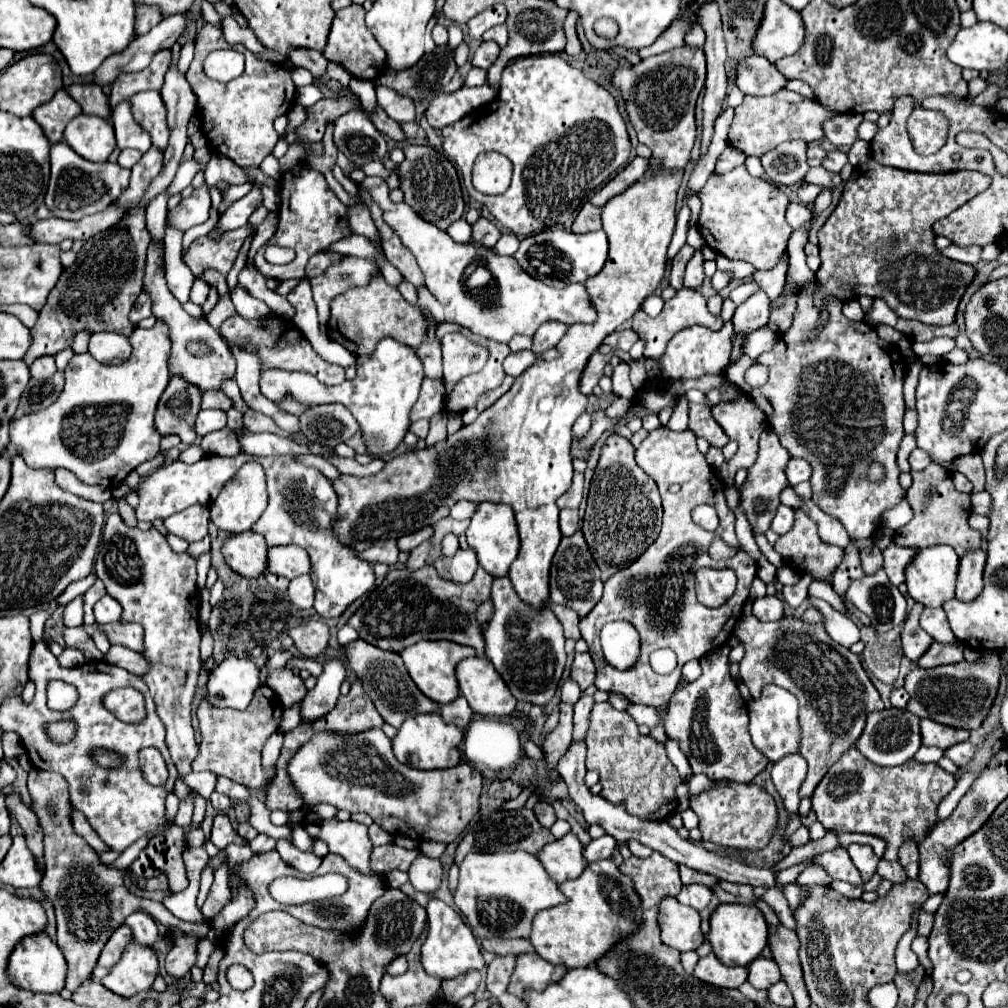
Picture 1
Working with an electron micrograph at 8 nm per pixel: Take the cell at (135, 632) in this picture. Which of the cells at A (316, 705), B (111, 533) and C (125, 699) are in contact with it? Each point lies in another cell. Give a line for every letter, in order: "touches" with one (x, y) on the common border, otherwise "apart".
A: apart
B: touches (142, 627)
C: apart

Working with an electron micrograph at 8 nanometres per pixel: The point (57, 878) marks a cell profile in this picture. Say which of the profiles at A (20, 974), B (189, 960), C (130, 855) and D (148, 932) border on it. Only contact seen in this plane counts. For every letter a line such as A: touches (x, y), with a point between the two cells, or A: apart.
A: touches (65, 961)
B: touches (193, 935)
C: touches (117, 867)
D: touches (144, 911)

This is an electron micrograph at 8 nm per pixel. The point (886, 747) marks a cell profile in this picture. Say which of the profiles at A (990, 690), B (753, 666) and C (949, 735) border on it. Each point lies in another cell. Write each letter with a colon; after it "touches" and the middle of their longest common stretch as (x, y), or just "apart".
A: touches (913, 713)
B: touches (864, 724)
C: touches (920, 732)

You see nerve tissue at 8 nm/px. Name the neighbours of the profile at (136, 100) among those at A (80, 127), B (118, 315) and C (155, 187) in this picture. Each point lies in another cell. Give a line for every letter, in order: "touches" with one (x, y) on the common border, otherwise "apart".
A: apart
B: touches (157, 147)
C: touches (165, 119)

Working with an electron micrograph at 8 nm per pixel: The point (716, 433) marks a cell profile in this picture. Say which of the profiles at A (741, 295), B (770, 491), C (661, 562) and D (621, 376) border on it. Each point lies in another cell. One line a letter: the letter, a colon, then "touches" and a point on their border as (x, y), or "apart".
A: apart
B: apart
C: touches (692, 432)
D: apart

